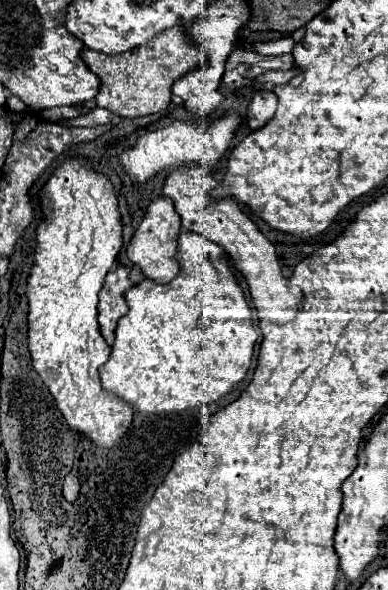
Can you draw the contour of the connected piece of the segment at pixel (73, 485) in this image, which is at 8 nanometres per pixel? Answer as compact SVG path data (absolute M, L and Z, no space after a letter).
M67 475L65 483L63 483L63 497L73 503L77 499L77 495L79 495L79 481L75 475Z

